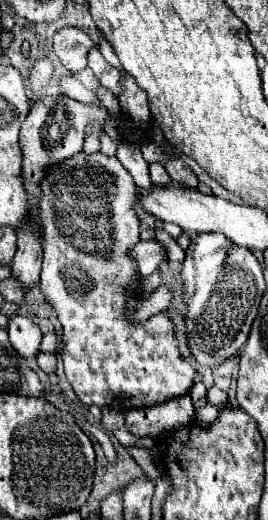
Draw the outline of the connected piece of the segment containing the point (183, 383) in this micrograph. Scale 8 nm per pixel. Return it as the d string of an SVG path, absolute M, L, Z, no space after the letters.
M76 153L74 157L62 161L60 165L54 163L50 165L50 169L46 171L42 183L40 183L40 195L38 195L38 221L40 221L40 227L42 227L42 233L40 233L40 239L42 239L42 253L44 253L44 263L42 263L42 279L40 279L40 291L44 295L44 299L52 305L58 321L62 323L62 359L64 359L64 373L66 373L66 379L70 381L70 385L74 387L74 393L76 397L80 399L82 405L86 407L108 407L108 409L114 409L114 411L120 411L120 413L126 413L130 409L140 409L140 407L152 407L152 405L158 405L158 403L164 403L168 399L176 399L176 397L182 397L186 395L192 385L194 385L194 379L196 379L196 369L180 355L178 351L178 339L176 339L176 325L174 321L170 319L168 313L156 313L152 315L150 319L142 321L142 323L134 323L134 321L128 321L126 317L126 305L128 305L128 299L144 299L144 289L142 289L142 275L138 273L138 263L136 259L130 255L130 249L134 245L140 243L140 217L136 213L136 207L138 207L138 187L136 183L132 181L130 173L122 167L122 163L116 159L116 157L106 157L102 153Z

